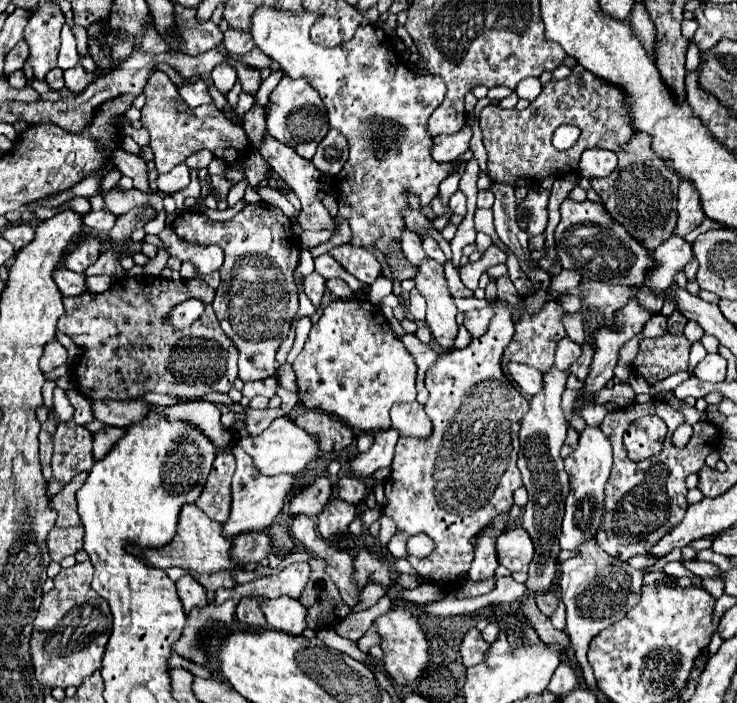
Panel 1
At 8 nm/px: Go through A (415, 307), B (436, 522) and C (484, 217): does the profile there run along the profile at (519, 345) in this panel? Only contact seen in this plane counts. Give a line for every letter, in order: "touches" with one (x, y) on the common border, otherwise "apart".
A: apart
B: touches (510, 341)
C: apart

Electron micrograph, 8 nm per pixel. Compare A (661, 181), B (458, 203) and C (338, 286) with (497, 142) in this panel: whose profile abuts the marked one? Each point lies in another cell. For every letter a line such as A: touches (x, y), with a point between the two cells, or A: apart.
A: touches (626, 141)
B: apart
C: apart

